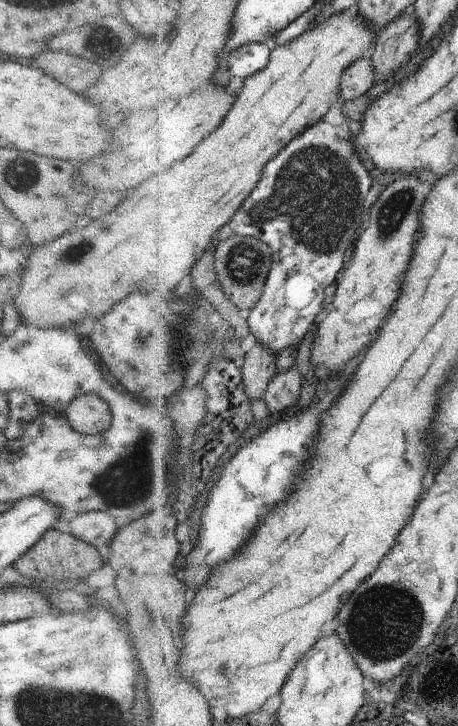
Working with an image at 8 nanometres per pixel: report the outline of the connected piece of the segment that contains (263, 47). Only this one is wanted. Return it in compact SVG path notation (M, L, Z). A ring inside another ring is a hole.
M249 43L235 49L226 58L229 74L242 83L265 70L270 65L272 54L271 43Z

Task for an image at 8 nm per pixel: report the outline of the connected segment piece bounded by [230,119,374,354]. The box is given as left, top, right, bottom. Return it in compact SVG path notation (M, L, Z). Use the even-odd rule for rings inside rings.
M346 119L338 126L336 124L330 124L330 122L321 121L315 123L304 135L301 135L298 139L295 139L277 158L274 158L265 169L264 179L258 184L258 187L252 192L252 195L245 201L245 204L238 210L237 216L234 216L230 226L233 230L232 234L235 235L249 235L252 237L260 238L263 242L266 242L272 250L274 250L274 267L271 271L263 298L259 303L259 306L250 313L249 324L251 325L254 336L258 338L260 343L272 348L276 354L278 354L284 348L293 347L298 350L298 346L306 338L306 334L310 330L314 330L316 326L316 318L323 314L322 308L324 308L324 300L326 300L326 290L337 283L338 274L342 272L342 269L346 268L348 262L346 261L346 252L350 246L356 244L358 240L363 236L364 219L366 218L366 200L372 192L372 174L368 172L368 168L364 166L364 162L354 154L354 148L352 148L354 132L350 128L350 124L346 122Z

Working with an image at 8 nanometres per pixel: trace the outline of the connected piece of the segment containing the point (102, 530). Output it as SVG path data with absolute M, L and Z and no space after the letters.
M106 512L80 513L70 522L71 534L79 540L98 549L110 544L118 532L120 522L112 519Z

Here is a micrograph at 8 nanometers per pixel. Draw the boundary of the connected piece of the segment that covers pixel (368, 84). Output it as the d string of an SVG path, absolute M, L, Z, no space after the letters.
M376 55L365 56L358 63L355 63L343 77L342 101L354 100L364 96L372 86L376 84L376 70L374 70L374 57Z

